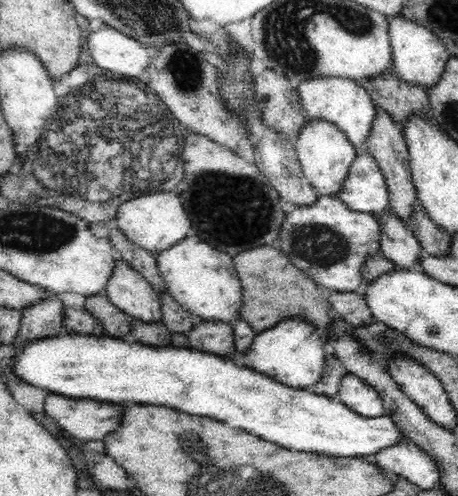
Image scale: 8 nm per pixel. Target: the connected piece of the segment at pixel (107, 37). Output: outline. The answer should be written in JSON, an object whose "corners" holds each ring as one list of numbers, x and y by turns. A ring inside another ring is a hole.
{"corners":[[111,26,89,34,88,50,99,68,123,78,137,78,141,72,146,75,152,58,157,56,157,48,147,48]]}

